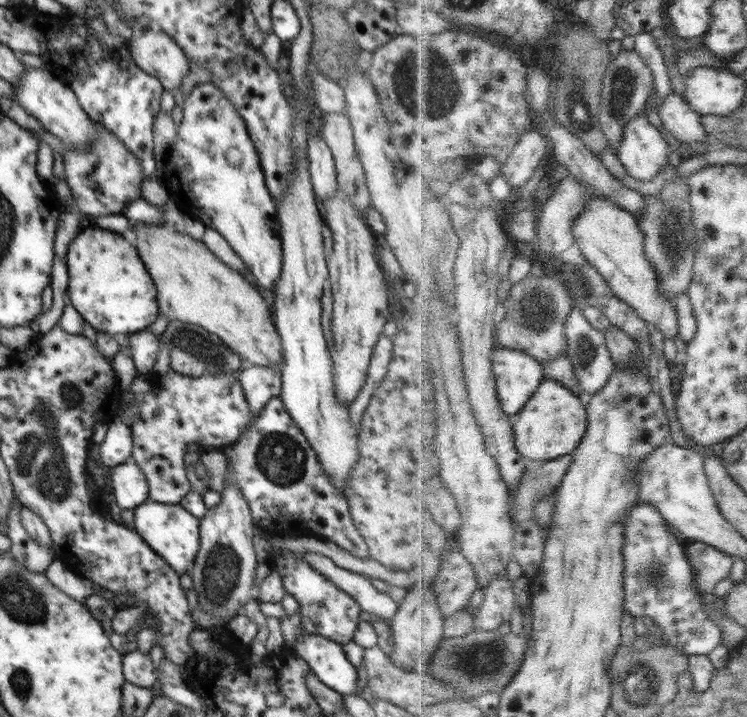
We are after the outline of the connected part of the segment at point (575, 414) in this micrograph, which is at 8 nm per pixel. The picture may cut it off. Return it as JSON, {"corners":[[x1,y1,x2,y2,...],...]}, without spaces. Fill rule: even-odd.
{"corners":[[547,378,524,411,514,419,519,451,536,465,574,454,588,434,587,404,587,398,576,394,575,390,554,378]]}

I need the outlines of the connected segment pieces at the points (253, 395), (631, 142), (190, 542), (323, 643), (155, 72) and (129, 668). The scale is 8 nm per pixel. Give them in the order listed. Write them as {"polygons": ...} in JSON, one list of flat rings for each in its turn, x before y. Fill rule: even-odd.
{"polygons":[[[242,364,241,372,236,376,240,382,244,395,248,401,248,407,252,411,252,423,260,417,262,408,273,397,278,398,282,391,281,368,262,367]],[[648,114,636,117,623,136,620,159,634,178,650,182,669,163,674,141,654,126]],[[148,498,134,509,133,528,180,576,195,562,201,543,199,519,182,505,157,503]],[[300,631,296,655,328,688,342,694,356,694,357,668,348,660,343,645,317,634]],[[160,30,134,32,129,46,136,64,150,76,156,77,171,93,178,90,182,80,191,74,185,52]],[[139,650,124,653,123,673,125,680,134,686,148,688,152,687,158,679,157,671,152,665,149,654]]]}

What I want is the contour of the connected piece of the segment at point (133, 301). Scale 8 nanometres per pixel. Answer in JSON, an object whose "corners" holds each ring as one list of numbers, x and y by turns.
{"corners":[[98,226,79,230,67,252,67,269,69,274,67,303,71,304,82,315,83,320,93,326,97,332,108,333,112,336,115,333,136,333,156,322,159,308,154,281,135,245,128,242,121,234]]}

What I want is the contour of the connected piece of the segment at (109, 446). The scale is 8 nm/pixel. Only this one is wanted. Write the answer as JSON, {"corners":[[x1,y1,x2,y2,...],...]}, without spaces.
{"corners":[[117,418,109,421,106,436,98,446,100,458,107,467,113,467,131,460,133,436,131,429]]}

